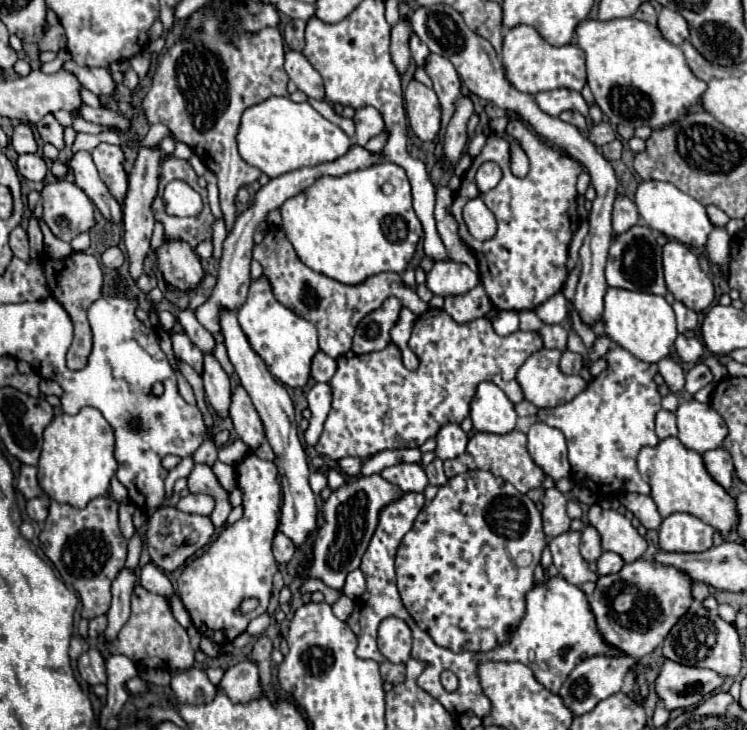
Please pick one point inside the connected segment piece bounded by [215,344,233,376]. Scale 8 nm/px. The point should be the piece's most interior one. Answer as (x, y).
(220, 353)

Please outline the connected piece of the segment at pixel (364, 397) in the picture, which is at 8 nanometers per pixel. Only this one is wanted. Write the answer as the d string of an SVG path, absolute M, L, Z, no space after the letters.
M429 308L425 314L421 314L415 320L409 348L419 358L419 368L409 370L405 368L401 360L401 350L391 342L385 350L375 354L355 355L351 358L341 356L337 358L337 371L331 379L331 392L333 392L333 404L329 410L329 416L325 420L323 434L315 446L321 456L329 456L331 460L339 460L345 456L357 456L357 458L369 458L381 450L391 448L419 448L425 440L433 438L441 426L445 424L461 424L463 418L469 416L469 402L475 394L475 386L483 380L489 380L509 396L511 402L521 402L523 392L521 386L515 382L515 370L535 352L543 348L543 342L539 334L535 332L521 332L509 336L495 334L493 326L485 318L477 318L469 324L459 326L445 310Z

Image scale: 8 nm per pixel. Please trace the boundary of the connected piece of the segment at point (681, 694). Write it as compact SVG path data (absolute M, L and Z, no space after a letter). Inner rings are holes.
M665 660L661 674L655 682L659 698L665 702L667 710L675 708L695 708L711 692L721 688L723 676L707 668L683 666L671 660Z

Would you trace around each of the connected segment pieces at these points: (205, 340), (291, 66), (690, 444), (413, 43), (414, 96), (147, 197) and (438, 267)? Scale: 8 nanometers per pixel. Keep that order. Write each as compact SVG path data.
M183 310L179 314L179 324L183 326L183 332L189 336L189 340L205 354L211 354L213 348L215 348L215 340L213 340L213 334L207 332L195 318L195 312L191 310Z
M289 50L285 54L285 66L283 68L289 74L289 78L297 84L297 88L301 92L305 92L309 98L315 98L315 100L325 98L321 74L311 66L311 62L303 56L303 52Z
M683 400L677 408L679 440L685 448L705 454L723 444L727 436L727 426L723 418L709 406L697 400Z
M413 32L411 38L409 38L409 48L411 48L411 56L413 56L413 60L417 62L417 66L423 66L423 62L427 60L429 50L427 50L427 46L423 46L421 38L419 38L415 32Z
M411 80L403 92L405 110L409 118L409 128L417 134L419 140L431 142L439 134L441 122L441 104L433 88Z
M139 148L135 164L129 172L129 192L125 198L125 208L123 208L123 228L125 228L125 246L129 252L129 272L131 278L137 280L143 274L143 258L149 254L149 240L153 234L153 224L155 220L151 218L151 202L157 194L157 184L159 184L159 174L161 174L161 162L163 162L163 154L161 150L155 148Z
M453 260L433 264L425 280L425 286L441 298L465 294L477 284L479 284L479 276L473 270L469 270L467 264L455 264Z

